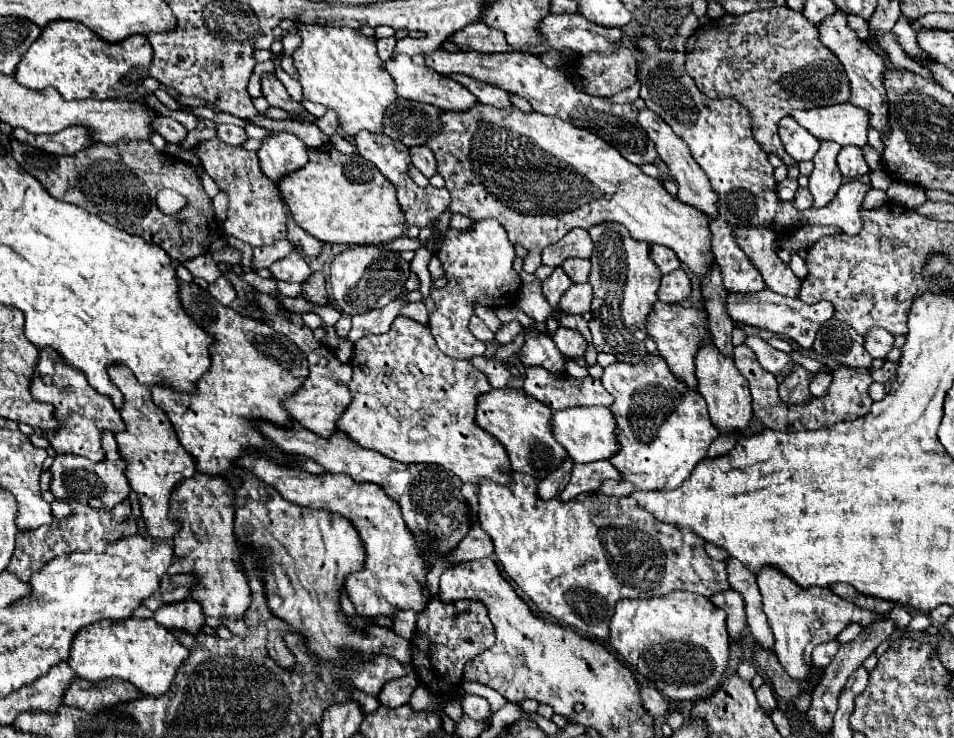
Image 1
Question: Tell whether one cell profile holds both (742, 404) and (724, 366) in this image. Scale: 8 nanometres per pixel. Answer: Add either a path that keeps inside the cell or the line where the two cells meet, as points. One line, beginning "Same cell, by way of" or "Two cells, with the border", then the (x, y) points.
Same cell, by way of (740, 396)

